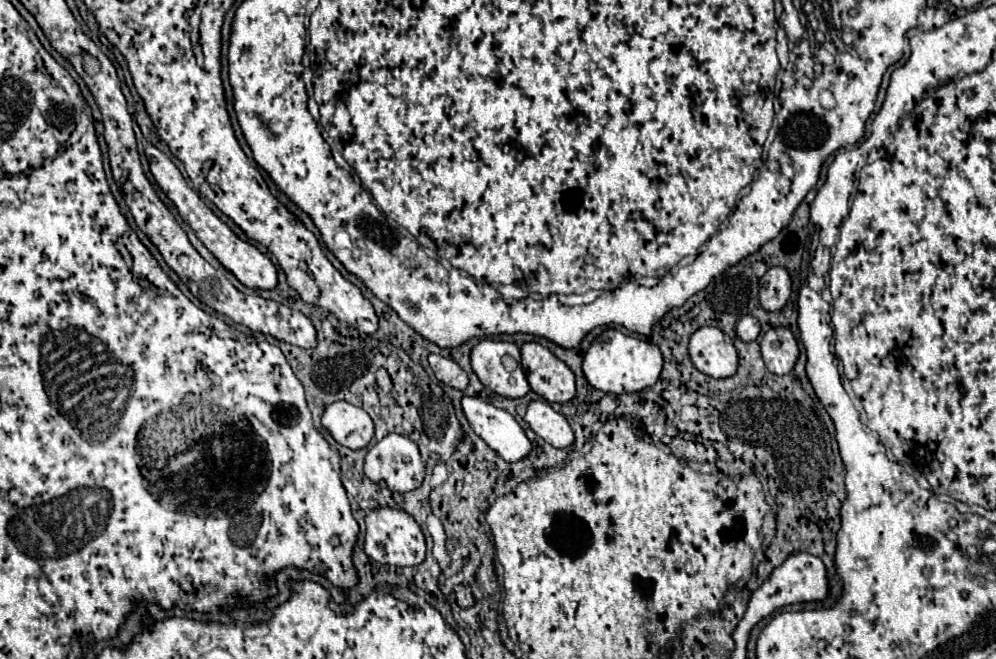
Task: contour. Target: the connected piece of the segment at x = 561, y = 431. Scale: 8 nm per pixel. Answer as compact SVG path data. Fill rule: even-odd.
M532 401L526 409L524 421L552 447L568 449L574 445L574 431L570 429L566 417L556 413L546 401Z

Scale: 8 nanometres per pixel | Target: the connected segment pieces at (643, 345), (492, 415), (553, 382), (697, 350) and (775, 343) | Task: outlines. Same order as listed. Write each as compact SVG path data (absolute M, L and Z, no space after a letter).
M608 329L606 341L598 339L586 351L582 369L588 383L604 393L636 393L652 387L658 381L662 373L662 365L664 365L664 359L656 345L638 337L626 335L618 329Z
M464 397L462 409L474 433L482 437L486 445L504 461L516 463L530 455L532 443L520 423L508 411L474 397Z
M524 343L520 347L522 369L530 389L548 403L568 403L576 395L576 379L570 367L552 355L540 343Z
M702 327L690 337L690 359L710 377L732 377L738 369L738 351L718 327Z
M788 327L770 329L768 333L764 333L760 345L764 363L774 375L786 375L794 369L800 349Z

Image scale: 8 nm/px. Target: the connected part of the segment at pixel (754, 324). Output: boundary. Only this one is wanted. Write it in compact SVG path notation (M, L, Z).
M752 315L740 317L740 321L736 325L736 335L742 341L756 341L758 335L760 335L760 323L758 323L758 319L752 317Z

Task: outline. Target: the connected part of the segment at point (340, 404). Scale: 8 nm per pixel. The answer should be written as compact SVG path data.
M336 401L326 407L322 415L322 425L330 435L348 449L364 449L374 437L374 425L370 415L346 401Z

